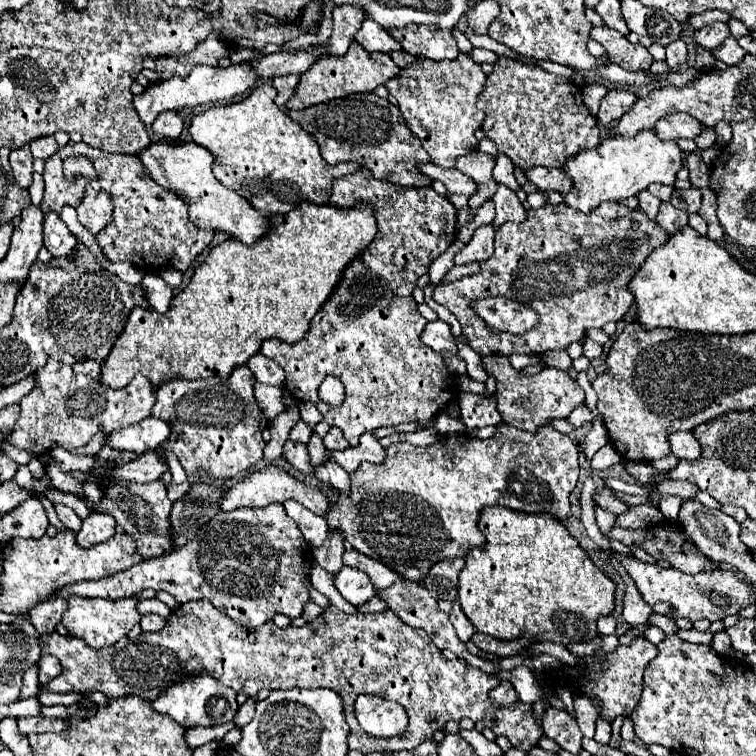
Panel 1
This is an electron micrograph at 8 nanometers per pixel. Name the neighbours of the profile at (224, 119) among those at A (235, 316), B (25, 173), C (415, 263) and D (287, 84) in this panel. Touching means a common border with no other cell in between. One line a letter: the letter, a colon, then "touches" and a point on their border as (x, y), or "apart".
A: touches (297, 206)
B: apart
C: touches (333, 183)
D: touches (276, 95)

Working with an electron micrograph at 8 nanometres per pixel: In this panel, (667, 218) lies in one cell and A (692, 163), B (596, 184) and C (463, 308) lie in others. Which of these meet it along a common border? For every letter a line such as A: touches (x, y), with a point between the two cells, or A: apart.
A: apart
B: apart
C: touches (661, 227)

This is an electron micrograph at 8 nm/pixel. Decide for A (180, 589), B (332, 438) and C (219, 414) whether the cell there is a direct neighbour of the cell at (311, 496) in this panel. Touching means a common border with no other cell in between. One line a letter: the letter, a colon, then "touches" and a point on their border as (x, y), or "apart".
A: touches (252, 507)
B: apart
C: touches (245, 474)

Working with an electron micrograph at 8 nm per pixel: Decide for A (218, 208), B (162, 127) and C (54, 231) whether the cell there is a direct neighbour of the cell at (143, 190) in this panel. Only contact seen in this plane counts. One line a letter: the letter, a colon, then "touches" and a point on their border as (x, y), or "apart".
A: touches (175, 194)
B: apart
C: touches (52, 211)

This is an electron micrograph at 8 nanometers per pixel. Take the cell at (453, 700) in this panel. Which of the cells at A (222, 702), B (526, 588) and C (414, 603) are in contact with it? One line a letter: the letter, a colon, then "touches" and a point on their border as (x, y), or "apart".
A: touches (194, 676)
B: apart
C: touches (416, 627)

